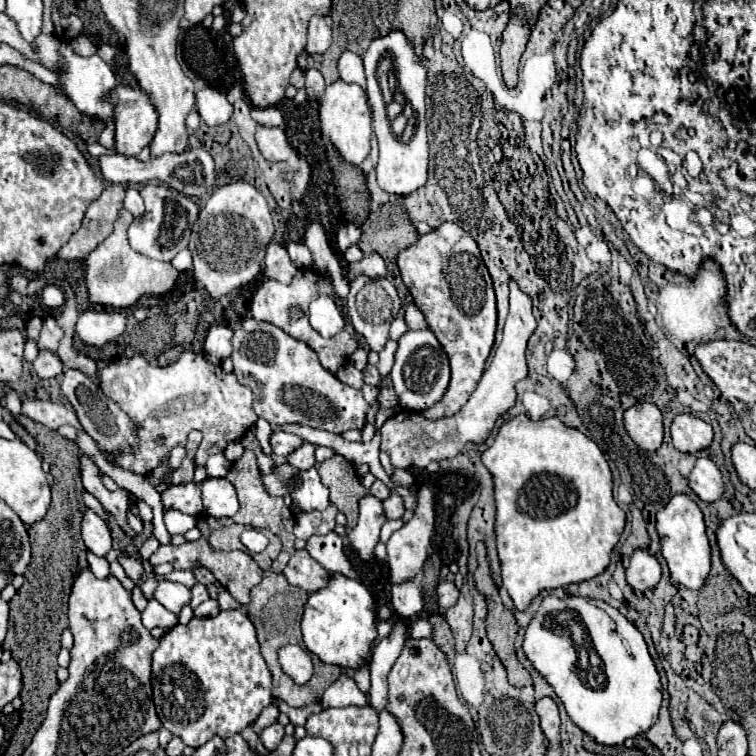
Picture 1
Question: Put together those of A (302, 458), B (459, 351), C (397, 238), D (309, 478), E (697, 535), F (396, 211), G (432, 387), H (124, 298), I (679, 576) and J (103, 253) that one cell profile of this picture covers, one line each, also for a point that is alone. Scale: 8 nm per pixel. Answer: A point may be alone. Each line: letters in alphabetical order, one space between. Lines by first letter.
A
B
C F
D
E I
G
H J

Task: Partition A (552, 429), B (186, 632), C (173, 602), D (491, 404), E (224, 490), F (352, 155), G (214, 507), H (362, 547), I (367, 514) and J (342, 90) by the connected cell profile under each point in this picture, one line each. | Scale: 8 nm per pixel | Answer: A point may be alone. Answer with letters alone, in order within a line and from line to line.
A
B
C
D
E G
F J
H I

